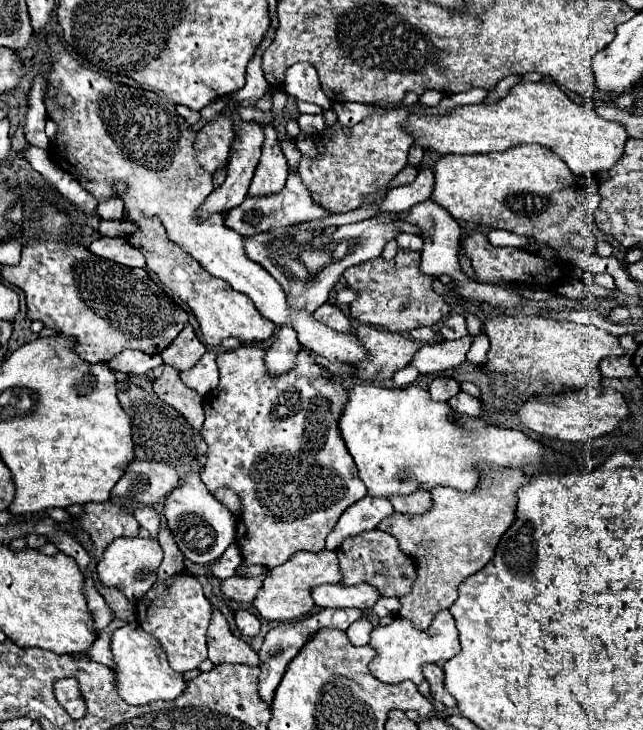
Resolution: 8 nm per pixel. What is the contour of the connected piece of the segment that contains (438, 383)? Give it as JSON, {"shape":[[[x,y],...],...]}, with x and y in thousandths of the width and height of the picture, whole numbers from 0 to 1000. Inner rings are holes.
{"shape":[[[684,514],[678,519],[669,522],[669,541],[675,549],[697,549],[700,544],[706,544],[712,536],[715,536],[715,527],[706,516],[694,516],[694,514]]]}

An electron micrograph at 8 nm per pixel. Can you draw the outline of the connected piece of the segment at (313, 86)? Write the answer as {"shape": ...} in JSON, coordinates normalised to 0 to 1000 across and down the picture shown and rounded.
{"shape":[[[460,86],[448,95],[442,125],[463,138],[482,138],[498,144],[501,149],[513,149],[516,138],[501,127],[491,95],[479,86]]]}

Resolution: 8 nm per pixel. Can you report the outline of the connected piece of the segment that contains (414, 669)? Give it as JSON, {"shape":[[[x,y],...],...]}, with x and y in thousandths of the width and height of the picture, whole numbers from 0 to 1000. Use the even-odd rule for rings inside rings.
{"shape":[[[697,834],[678,840],[672,856],[663,864],[650,864],[641,859],[641,853],[631,845],[613,845],[613,851],[600,859],[585,859],[579,864],[575,884],[585,889],[585,900],[579,903],[575,919],[585,930],[597,936],[622,936],[638,930],[641,936],[656,936],[656,911],[659,908],[681,908],[681,905],[697,905],[715,892],[715,881],[709,873],[709,856],[706,845],[700,842]]]}

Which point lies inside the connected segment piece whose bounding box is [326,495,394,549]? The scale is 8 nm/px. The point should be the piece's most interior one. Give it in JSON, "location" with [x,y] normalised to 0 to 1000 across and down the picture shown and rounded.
{"location":[568,704]}

